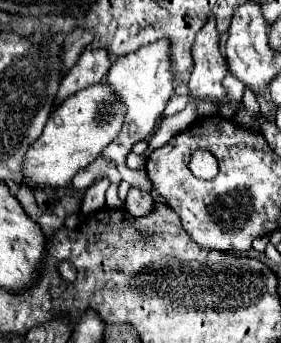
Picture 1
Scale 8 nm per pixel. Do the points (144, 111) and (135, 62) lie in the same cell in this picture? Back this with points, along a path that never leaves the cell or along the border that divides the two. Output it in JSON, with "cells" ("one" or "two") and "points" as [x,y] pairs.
{"cells":"one","points":[[146,106]]}

